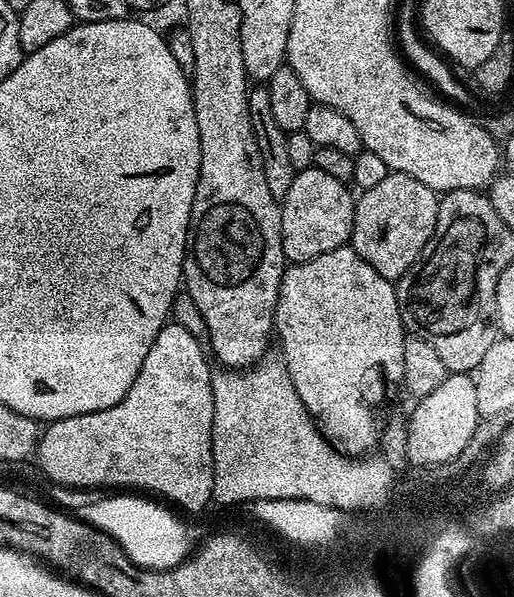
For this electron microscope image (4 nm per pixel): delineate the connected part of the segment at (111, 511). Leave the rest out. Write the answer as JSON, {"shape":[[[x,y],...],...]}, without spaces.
{"shape":[[[105,495],[101,501],[79,509],[77,515],[80,520],[114,538],[130,560],[140,568],[171,569],[186,560],[195,547],[190,527],[167,508],[153,502],[156,500],[133,495]]]}

